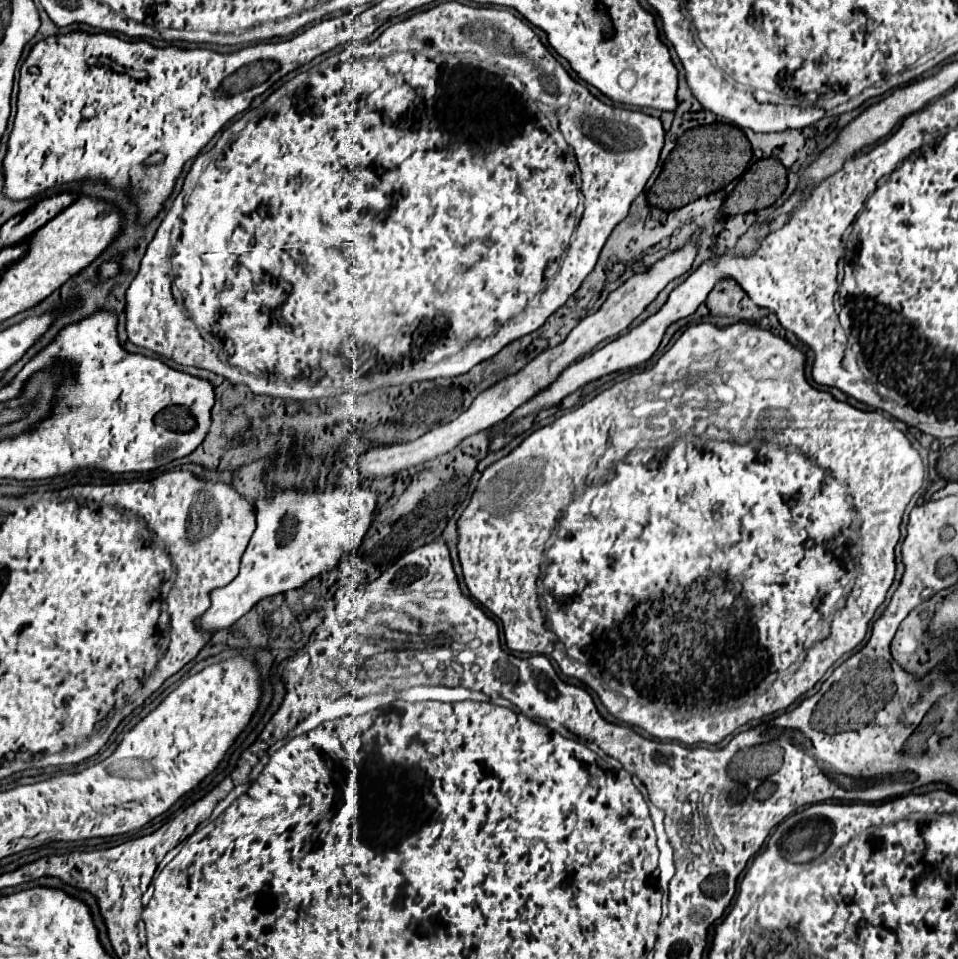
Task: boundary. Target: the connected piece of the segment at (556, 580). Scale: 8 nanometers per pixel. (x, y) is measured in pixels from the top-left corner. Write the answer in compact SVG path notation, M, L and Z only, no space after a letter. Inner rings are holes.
M741 321L741 323L733 323L733 325L729 325L729 327L721 327L721 329L719 329L719 327L715 327L715 325L711 325L711 323L699 323L699 325L691 325L691 327L689 327L689 329L685 329L685 331L683 331L683 333L681 333L681 337L679 337L679 339L677 339L677 341L675 341L675 345L673 345L673 347L671 347L671 349L669 349L669 351L667 351L667 353L665 353L665 355L663 355L663 357L661 357L661 359L659 359L659 361L657 361L657 363L655 363L655 365L653 365L653 367L651 367L651 369L649 369L649 371L641 371L641 373L635 373L635 375L631 375L631 377L629 377L629 379L625 379L625 381L621 381L621 383L615 383L615 385L613 385L613 387L609 387L609 389L605 389L605 391L601 391L601 393L599 393L599 395L597 395L597 397L593 397L593 399L591 399L591 401L587 401L587 403L585 403L585 405L583 405L583 407L579 407L579 409L573 409L573 411L569 411L569 413L565 413L565 415L561 415L561 417L559 417L559 419L555 419L555 421L553 421L553 423L549 423L549 425L545 425L545 427L541 427L541 429L537 429L537 431L533 431L533 433L531 433L531 435L529 435L529 437L525 437L525 439L523 439L523 443L521 443L521 445L519 445L519 447L515 447L515 449L513 449L513 453L509 453L509 455L505 455L505 457L501 457L501 459L499 459L499 461L495 461L495 463L493 463L493 465L489 465L489 467L487 467L487 469L485 469L485 471L483 471L483 473L481 473L481 479L479 479L479 483L477 483L477 489L475 489L475 493L473 493L473 497L471 497L471 501L469 501L469 505L467 505L467 509L465 509L465 511L463 511L463 513L461 513L461 517L459 517L459 519L457 519L457 551L459 551L459 561L461 561L461 567L463 567L463 575L465 575L465 585L467 585L467 589L469 589L469 595L471 595L471 597L473 597L473 599L475 599L475 601L477 601L477 603L481 603L481 605L483 605L483 607L485 607L485 609L489 609L489 611L491 611L491 613L493 613L493 615L497 615L497 617L499 617L499 619L501 619L501 623L503 623L503 631L505 631L505 641L507 641L507 647L509 647L509 649L513 649L513 651L523 651L523 653L545 653L545 655L547 655L547 656L548 656L548 657L549 657L549 658L552 658L552 659L554 659L554 660L555 660L555 661L556 661L556 662L557 662L557 664L558 664L558 666L559 666L559 668L560 668L560 669L561 669L561 672L562 672L562 673L563 673L563 674L564 674L564 675L566 675L566 676L569 676L569 677L575 677L575 678L577 678L577 679L579 679L579 680L581 680L581 681L585 681L585 685L589 685L589 687L591 687L591 689L595 689L595 693L597 693L597 695L599 695L599 699L601 699L601 701L603 701L603 705L605 705L605 707L607 707L607 709L609 709L609 713L613 713L613 715L615 715L615 717L617 717L617 719L619 719L619 721L625 721L625 723L627 723L627 725L635 725L635 727L641 727L641 729L645 729L645 731L647 731L647 733L651 733L651 735L653 735L653 737L655 737L655 738L657 738L657 739L658 739L658 740L662 740L662 739L671 739L671 740L674 740L674 741L677 741L677 742L679 742L679 743L681 743L681 744L682 744L682 745L684 745L684 746L692 746L692 745L693 745L693 743L703 743L703 741L705 741L705 743L719 743L719 741L721 741L721 739L723 739L723 737L727 737L727 735L731 735L731 733L733 733L733 731L735 731L735 729L737 729L737 727L739 727L739 725L743 725L743 723L747 723L747 721L751 721L751 719L761 719L761 717L765 717L765 715L771 715L771 713L775 713L775 711L779 711L779 709L787 709L787 707L789 707L789 705L791 705L791 703L793 703L793 701L797 701L797 699L799 699L799 697L801 697L801 695L803 695L803 693L805 693L805 691L809 691L809 689L811 689L811 687L813 687L813 685L815 685L815 683L817 683L817 681L819 681L819 679L821 679L821 677L823 677L823 675L825 675L825 671L827 671L827 669L829 669L829 667L831 667L831 665L833 665L833 663L835 663L835 661L837 661L837 659L839 659L839 657L841 657L841 655L843 655L843 653L849 653L849 651L851 651L851 649L855 649L855 647L857 647L857 645L859 645L859 643L861 643L861 641L863 641L863 637L865 637L865 633L867 633L867 625L869 625L869 621L871 621L871 617L873 617L873 613L875 613L875 609L877 609L877 607L879 607L879 605L881 605L881 603L883 603L883 599L885 599L885 595L887 595L887 589L889 589L889 587L891 587L891 583L893 583L893 577L895 577L895 545L897 545L897 541L899 541L899 535L901 535L901 533L899 533L899 525L901 525L901 519L903 519L903 511L905 511L905 507L907 507L907 503L909 503L909 501L911 501L911 499L912 499L912 498L913 498L913 496L914 496L914 495L915 495L915 494L916 494L916 493L918 493L918 492L919 492L919 493L921 493L921 491L922 491L922 487L923 487L923 486L924 486L924 484L926 484L926 483L927 483L927 482L928 482L928 481L929 481L929 471L928 471L928 467L927 467L927 465L926 465L926 459L927 459L927 457L928 457L928 455L929 455L929 454L930 454L930 452L931 452L931 448L930 448L930 446L929 446L929 447L927 447L927 450L923 450L923 449L924 449L924 447L926 447L926 446L923 446L923 444L922 444L922 443L923 443L923 442L919 442L919 441L918 441L918 438L917 438L917 435L918 435L918 436L919 436L919 438L922 438L922 435L924 435L924 434L926 434L926 433L923 433L923 432L922 432L922 431L921 431L921 430L919 430L919 433L918 433L918 434L917 434L917 433L916 433L916 434L914 434L914 435L913 435L913 434L912 434L912 435L911 435L911 434L910 434L910 432L909 432L909 429L910 429L910 428L915 428L915 427L909 427L909 426L908 426L908 425L907 425L907 424L906 424L906 423L905 423L905 422L904 422L904 421L901 421L901 420L898 420L898 419L896 419L896 418L894 418L894 417L893 417L893 416L891 416L891 414L890 414L890 413L887 413L887 412L886 412L886 411L882 411L882 410L879 410L879 409L878 409L878 410L873 410L873 411L871 411L871 410L865 410L865 411L862 411L862 410L861 410L861 409L855 409L855 407L853 407L853 405L849 405L849 403L845 403L845 401L837 401L837 399L835 399L835 397L833 397L833 395L831 395L831 393L827 393L827 391L819 391L819 389L815 389L815 387L811 387L811 385L809 385L809 383L807 383L807 379L805 379L805 371L803 371L803 363L805 363L805 357L803 357L803 353L801 353L801 351L797 351L797 349L795 349L795 347L791 347L791 345L789 345L789 343L787 343L787 341L785 341L785 339L781 339L781 337L777 337L777 335L773 335L773 333L771 333L771 331L765 331L765 329L761 329L761 327L757 327L757 325L753 325L753 323L743 323L743 321ZM709 427L711 427L711 429L715 429L715 431L713 431L713 433L715 433L715 435L717 435L717 437L715 437L715 435L713 435L713 437L711 437L711 435L709 435L709 437L705 437L705 435L701 435L701 433L707 433L707 429L709 429ZM655 439L659 439L659 443L661 443L661 445L665 445L665 447L657 447L657 445L655 445L655 443L653 443L653 445L647 445L647 443L649 443L649 441L655 441ZM555 529L557 529L557 539L555 539L555 543L553 543L553 545L551 545L551 547L549 547L549 549L547 549L547 541L549 541L549 539L551 539L551 535L553 535L553 531L555 531ZM543 563L547 563L547 567L546 567L546 569L545 569L545 571L543 571L543 573L541 573L541 567L543 567ZM539 573L541 573L541 581L542 581L542 582L543 582L543 584L544 584L544 587L545 587L545 590L546 590L546 591L545 591L545 595L543 595L543 597L545 597L545 601L547 601L547 613L545 613L545 611L543 611L543 607L541 607L541 603L539 603L539 595L537 595L537 579L539 579ZM853 575L857 575L857 579L855 579L855 585L853 585L853 589L851 589L851 591L849 591L849 595L847 595L847 601L845 601L845 607L843 607L843 609L839 609L839 611L837 611L837 613L835 613L835 617L833 617L833 621L831 621L831 627L829 627L829 635L827 635L827 637L825 637L825 639L821 639L821 641L819 641L819 635L821 635L821 631L825 631L825 627L827 627L827 623L829 623L829 619L831 619L831 613L833 613L833 603L835 603L835 597L837 597L837 591L841 591L841 589L843 589L843 587L845 587L845 585L847 585L847 583L849 583L849 579L853 579ZM546 584L553 584L553 587L551 587L551 589L550 589L550 588L549 588L549 589L546 589ZM797 659L803 659L803 661L801 661L801 663L799 663L799 665L797 665L797 669L795 669L795 671L787 671L787 669L789 669L789 665L793 665L793 663L795 663L795 661L797 661ZM771 675L775 675L775 677L777 677L777 679L775 679L775 681L773 681L773 683L771 683L771 685L769 685L769 687L767 687L767 677L771 677Z

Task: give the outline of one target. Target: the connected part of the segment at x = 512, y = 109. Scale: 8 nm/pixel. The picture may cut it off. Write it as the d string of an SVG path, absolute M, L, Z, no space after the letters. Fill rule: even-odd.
M445 1L441 5L435 5L433 9L419 11L419 13L415 13L415 15L411 15L411 17L399 21L399 23L389 25L371 43L361 43L361 41L347 43L341 53L335 53L325 63L321 63L321 69L313 71L305 79L305 83L289 81L285 85L285 91L279 89L273 95L269 95L259 107L253 107L253 109L245 111L241 119L237 119L229 129L223 131L221 139L217 141L217 145L209 153L199 155L195 159L195 165L191 167L189 175L185 177L185 185L183 185L181 193L177 195L177 199L173 201L173 207L169 209L169 213L161 221L153 241L147 247L145 257L141 259L139 273L127 289L125 297L127 297L127 333L129 333L129 341L133 341L135 345L145 347L145 349L149 349L149 351L153 351L161 357L173 359L175 363L181 363L181 365L187 365L187 367L209 369L217 375L223 375L225 379L229 379L235 385L247 385L255 395L269 395L269 397L293 399L293 401L307 401L307 399L319 399L319 397L337 397L341 393L369 393L369 391L381 389L381 387L391 387L391 385L411 385L415 381L425 381L425 379L463 375L469 369L473 369L477 363L481 363L481 361L493 357L495 353L499 353L507 343L539 329L547 321L547 317L551 313L555 313L569 299L569 295L573 295L579 289L581 281L593 271L593 267L597 263L597 257L599 257L607 237L611 235L613 227L627 217L627 211L629 211L631 203L645 191L645 185L647 185L649 177L653 175L653 171L659 165L659 155L661 155L661 149L663 149L663 141L665 141L665 131L663 131L661 119L657 119L653 115L647 115L647 113L641 113L641 111L631 111L631 109L623 109L623 107L615 109L611 105L601 103L585 85L571 79L571 75L563 69L563 65L539 41L539 37L533 33L533 29L529 25L521 23L521 19L515 17L513 13L509 13L507 9L471 7L471 5L465 5L465 3L459 3L459 1ZM579 191L585 197L585 213L583 213L581 221L577 221Z

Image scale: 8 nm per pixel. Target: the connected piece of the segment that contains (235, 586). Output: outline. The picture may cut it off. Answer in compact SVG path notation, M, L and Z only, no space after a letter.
M361 485L327 487L325 491L285 491L269 499L261 497L257 507L257 529L241 559L239 575L225 587L211 591L211 607L195 619L197 627L211 635L231 627L263 597L301 587L311 577L337 567L345 553L355 551L367 533L377 493Z

